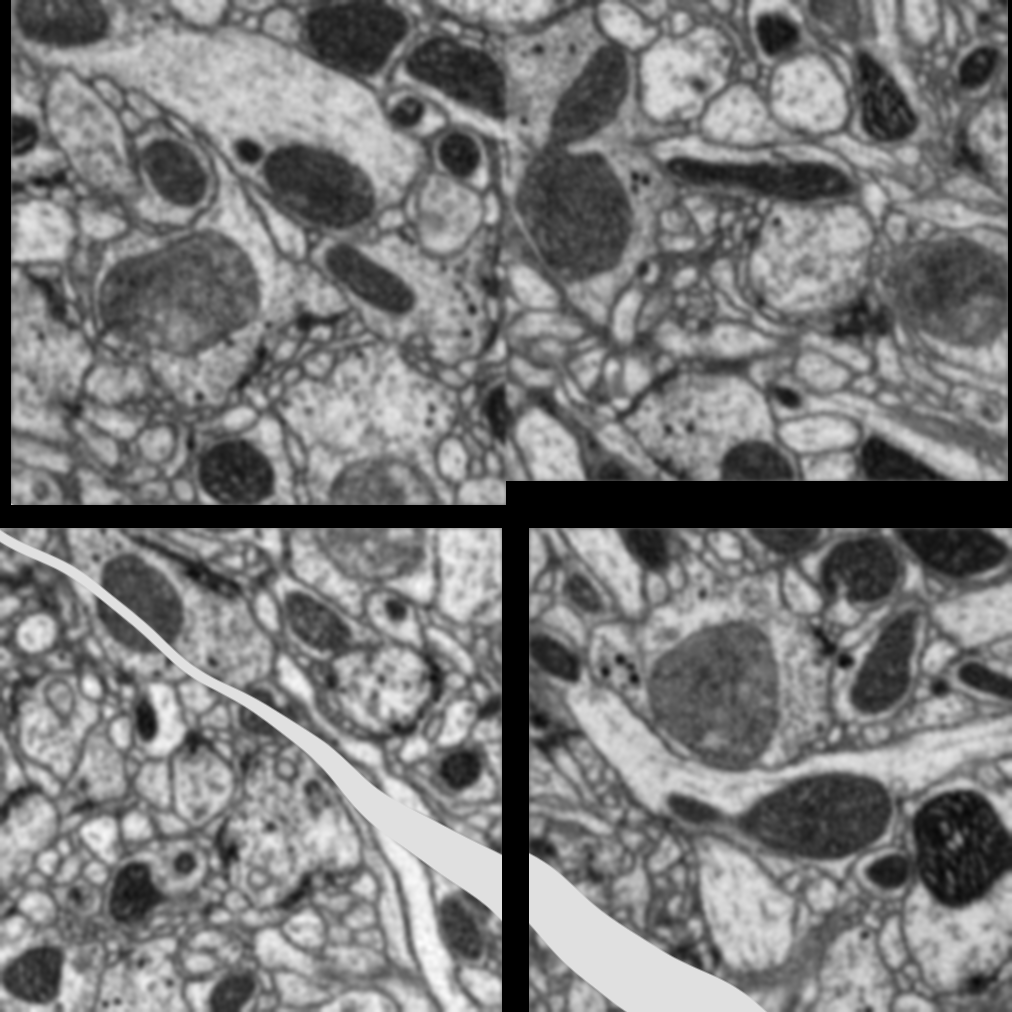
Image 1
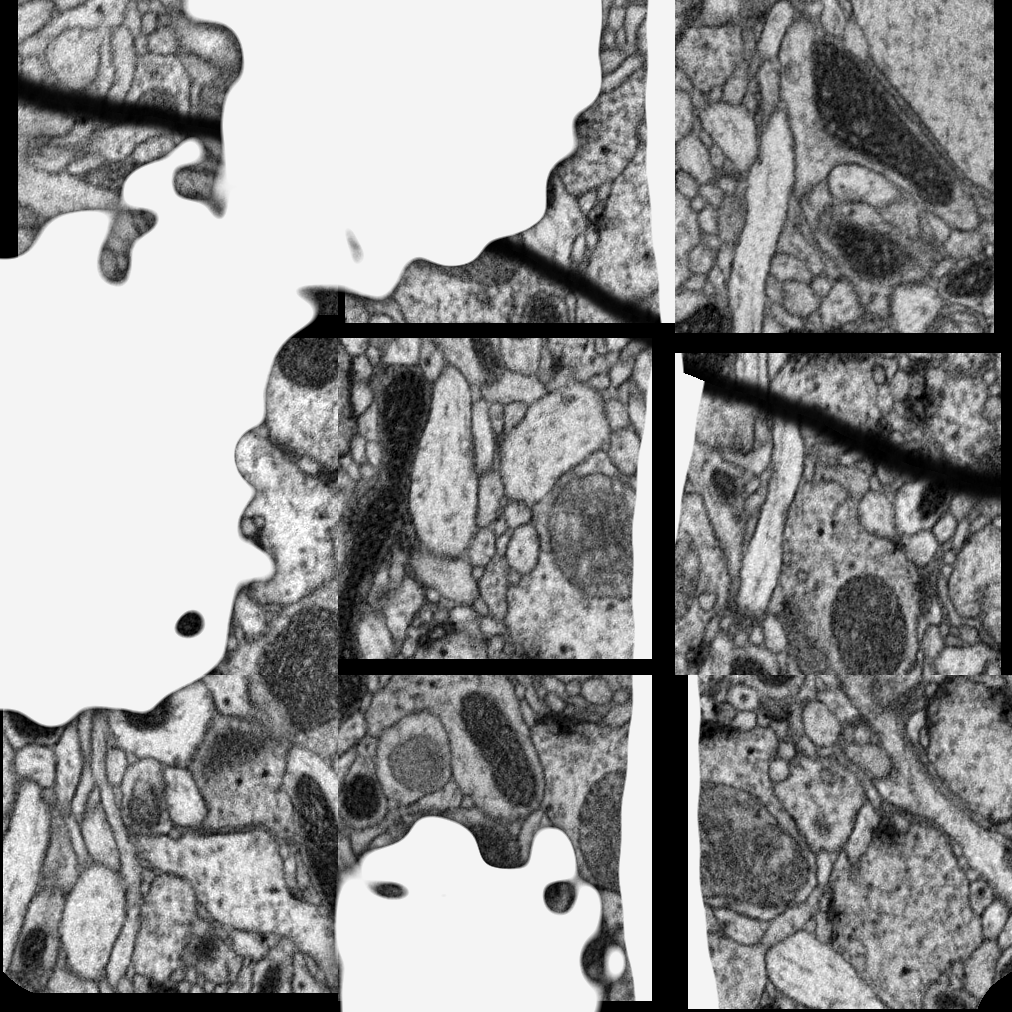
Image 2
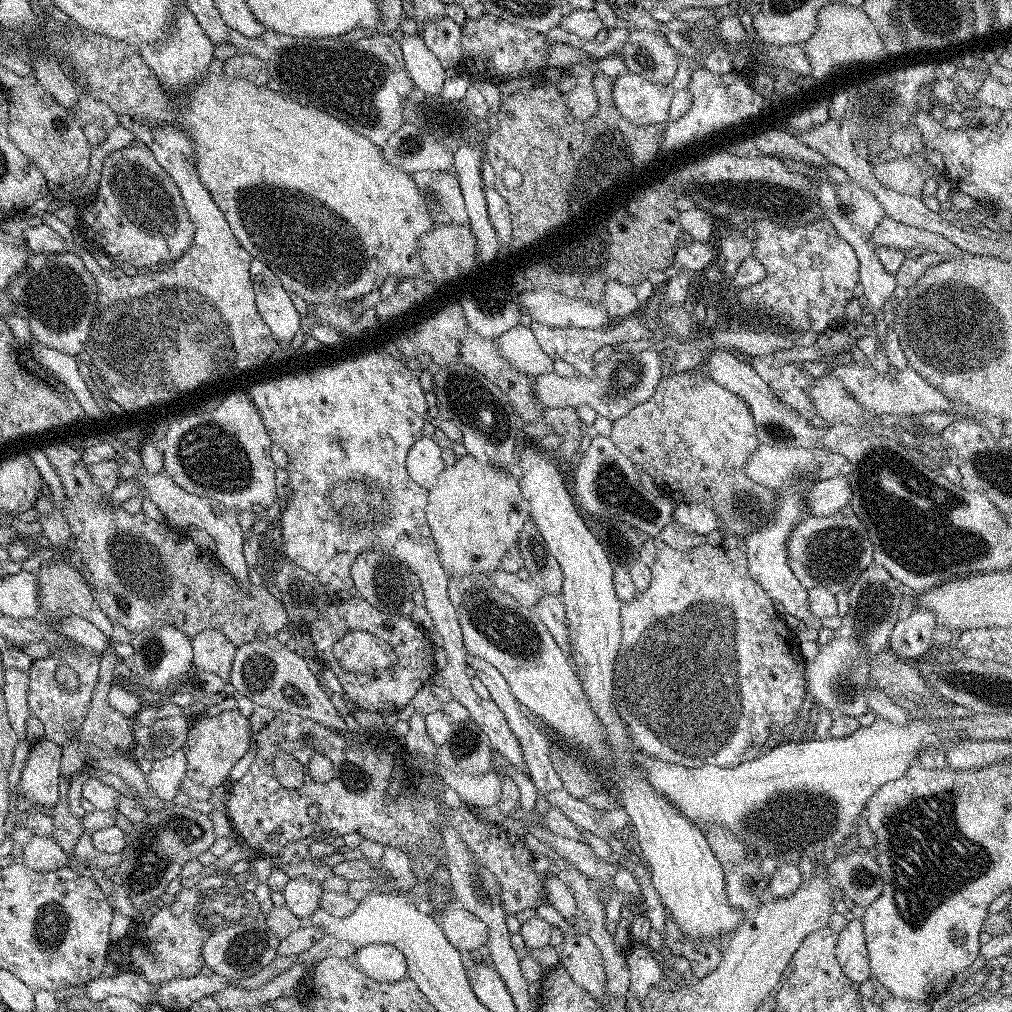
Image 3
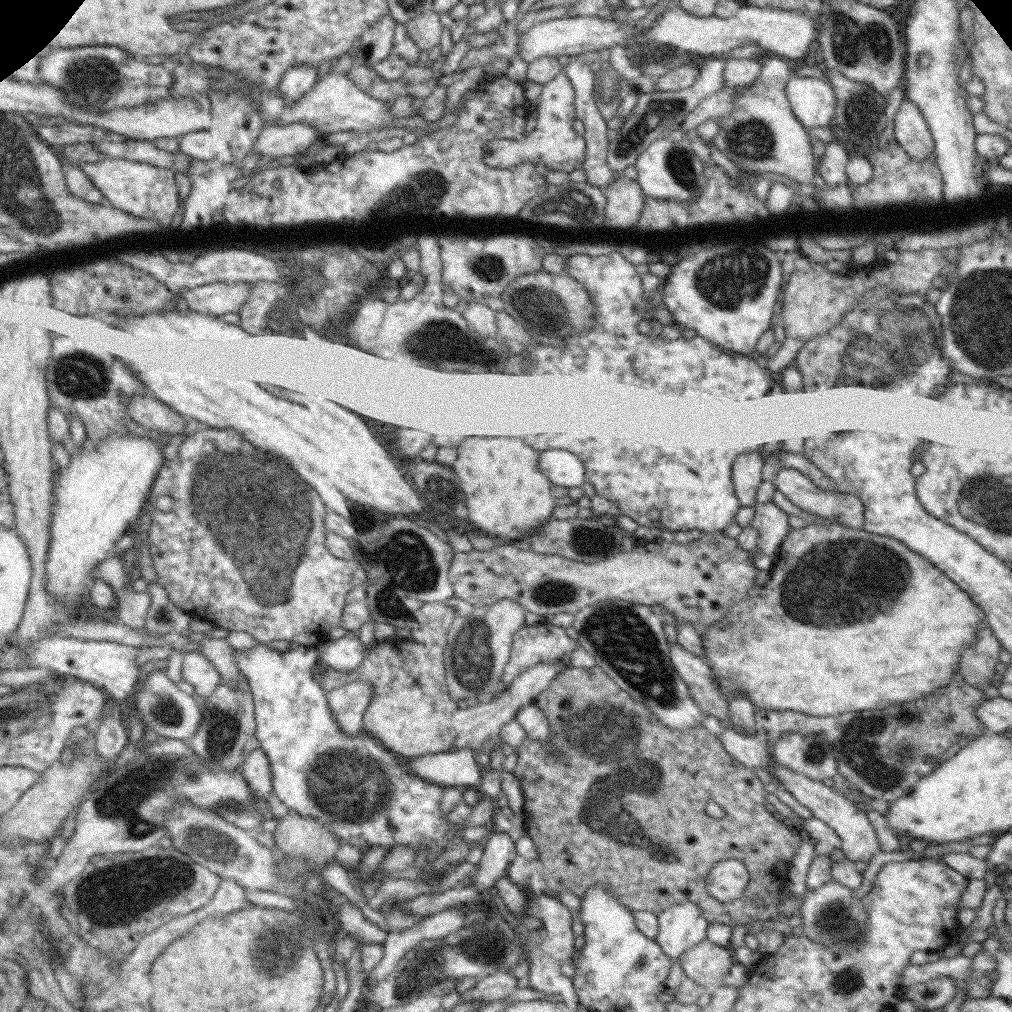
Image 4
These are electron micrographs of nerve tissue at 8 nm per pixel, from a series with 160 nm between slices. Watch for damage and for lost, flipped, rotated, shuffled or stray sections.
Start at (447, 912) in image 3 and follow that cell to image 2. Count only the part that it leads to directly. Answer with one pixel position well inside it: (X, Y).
(735, 130)

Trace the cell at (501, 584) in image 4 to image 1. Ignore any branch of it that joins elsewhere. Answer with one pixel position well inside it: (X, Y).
(400, 291)

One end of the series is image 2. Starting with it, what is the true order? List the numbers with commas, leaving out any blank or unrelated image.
2, 1, 3, 4

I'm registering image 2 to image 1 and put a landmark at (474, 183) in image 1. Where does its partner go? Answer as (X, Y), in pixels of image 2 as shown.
(357, 773)

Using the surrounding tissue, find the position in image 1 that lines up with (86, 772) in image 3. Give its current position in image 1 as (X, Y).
(80, 809)

